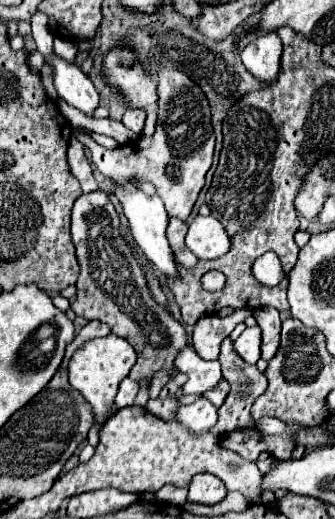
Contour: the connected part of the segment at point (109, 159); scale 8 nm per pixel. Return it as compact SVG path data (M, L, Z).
M160 69L158 73L158 123L152 137L136 139L134 145L120 145L116 149L104 149L96 141L78 135L92 151L92 161L102 175L112 181L148 181L154 185L158 197L164 201L164 207L170 217L186 221L192 213L192 207L198 199L200 189L204 187L204 175L212 165L214 153L214 133L210 123L210 107L200 91L200 87L178 69Z

